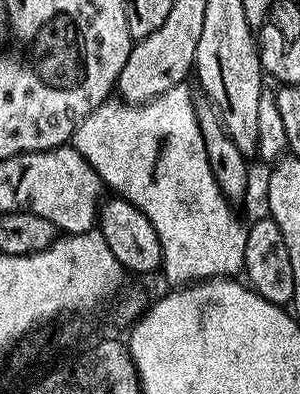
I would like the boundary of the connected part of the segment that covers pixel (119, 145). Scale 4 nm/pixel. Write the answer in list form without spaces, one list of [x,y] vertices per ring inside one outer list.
[[[187,84],[175,85],[170,91],[158,95],[152,101],[144,102],[143,105],[129,105],[116,99],[109,100],[107,103],[98,106],[88,118],[80,122],[79,127],[72,134],[71,140],[71,144],[87,159],[90,167],[94,167],[94,171],[98,171],[98,175],[104,181],[105,186],[115,196],[123,197],[124,200],[129,201],[134,207],[138,207],[138,211],[142,211],[142,215],[146,215],[146,219],[150,219],[150,223],[154,227],[162,247],[162,255],[160,256],[162,274],[164,273],[165,279],[169,281],[169,286],[172,287],[183,287],[198,281],[235,278],[237,276],[236,272],[239,274],[244,268],[246,239],[248,238],[245,222],[242,223],[236,218],[236,213],[232,210],[235,208],[222,195],[218,183],[214,183],[214,175],[210,171],[210,163],[206,159],[206,147],[202,147],[202,131],[198,131],[196,101],[188,88]]]

